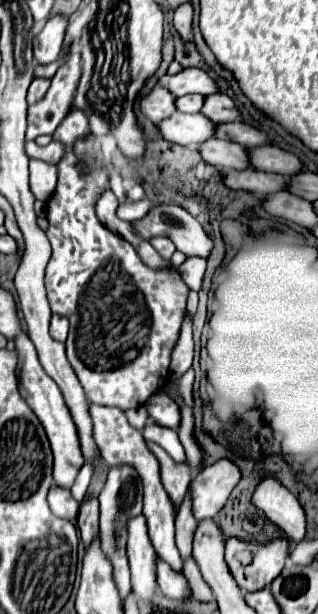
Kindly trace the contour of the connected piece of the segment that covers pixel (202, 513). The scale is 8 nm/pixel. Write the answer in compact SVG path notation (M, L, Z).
M221 459L203 471L199 471L189 485L189 495L193 501L193 517L197 521L215 517L215 513L225 505L229 493L237 485L241 473L235 463Z

